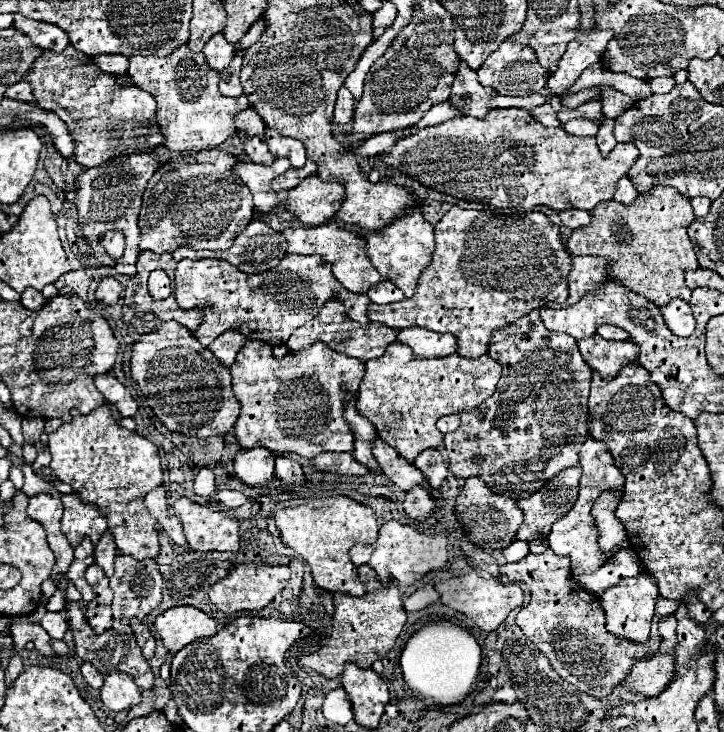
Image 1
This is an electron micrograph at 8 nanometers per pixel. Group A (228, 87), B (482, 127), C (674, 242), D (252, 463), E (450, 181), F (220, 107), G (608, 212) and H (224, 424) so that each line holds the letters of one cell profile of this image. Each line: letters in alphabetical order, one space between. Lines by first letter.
A
B E
C G
D
F
H

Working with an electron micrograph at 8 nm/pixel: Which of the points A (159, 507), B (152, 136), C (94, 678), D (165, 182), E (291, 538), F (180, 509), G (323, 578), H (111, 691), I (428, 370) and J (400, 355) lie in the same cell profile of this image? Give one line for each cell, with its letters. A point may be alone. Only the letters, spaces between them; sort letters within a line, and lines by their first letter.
A
B
C
D
E G
F
H
I J

